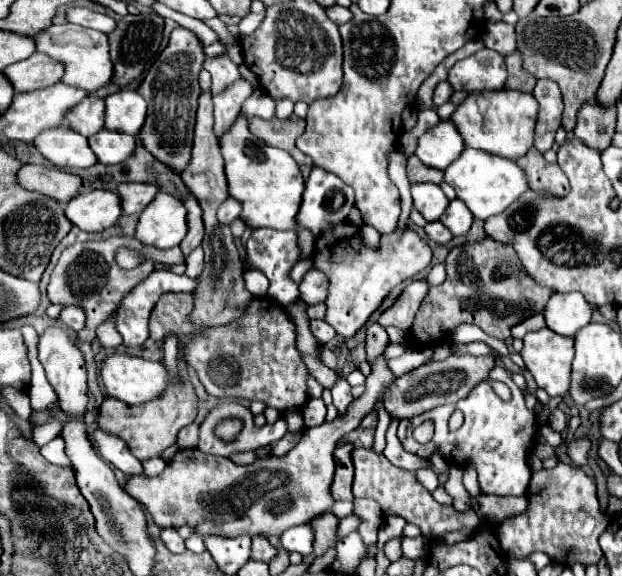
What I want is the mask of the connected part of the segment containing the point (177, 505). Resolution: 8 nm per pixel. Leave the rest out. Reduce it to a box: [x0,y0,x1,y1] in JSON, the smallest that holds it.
[124,355,394,537]

